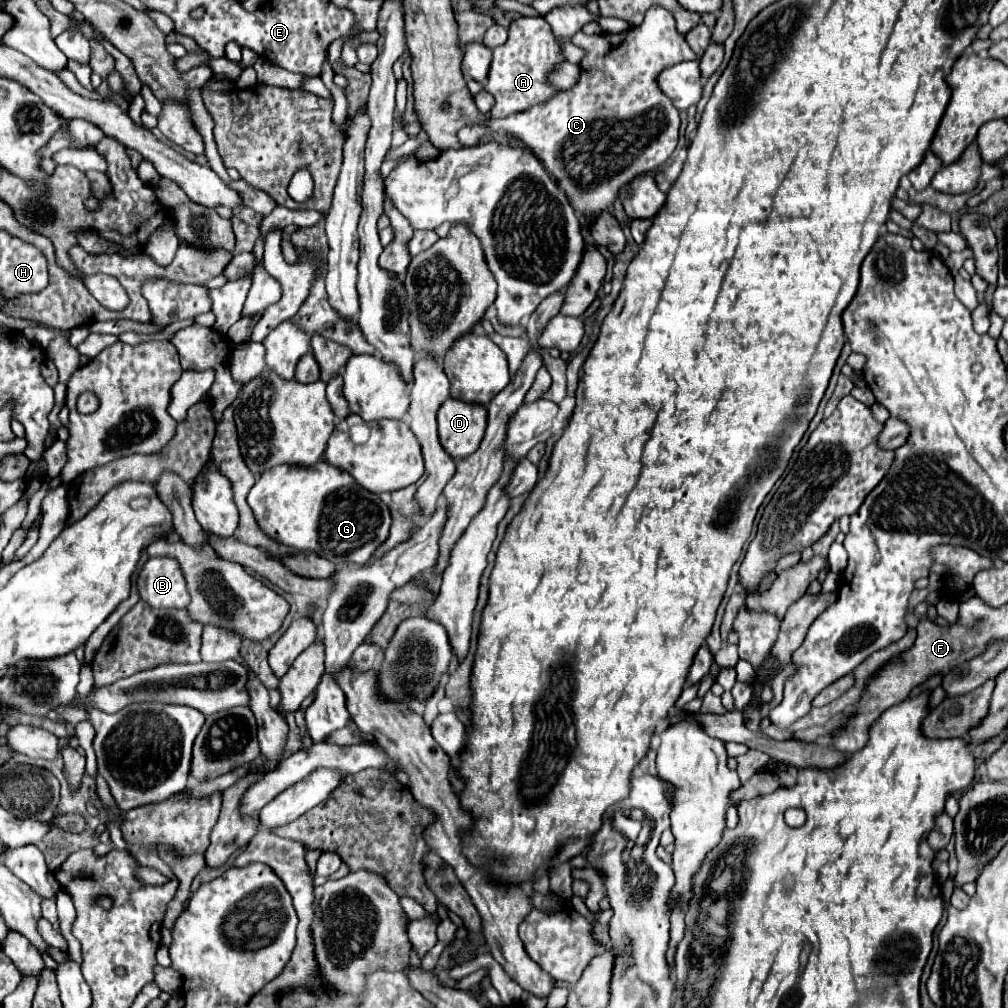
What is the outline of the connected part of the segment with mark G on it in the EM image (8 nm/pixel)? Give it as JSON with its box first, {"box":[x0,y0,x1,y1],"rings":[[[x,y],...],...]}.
{"box":[247,459,391,565],"rings":[[[325,459],[317,461],[311,467],[279,465],[273,467],[271,471],[263,471],[263,475],[259,475],[257,483],[251,487],[247,503],[253,509],[259,527],[269,537],[277,539],[283,545],[295,547],[299,551],[315,551],[323,559],[335,565],[343,565],[343,563],[365,565],[373,557],[375,549],[387,539],[391,525],[391,511],[379,499],[379,495],[369,493],[367,489],[357,485],[347,471],[333,467]]]}

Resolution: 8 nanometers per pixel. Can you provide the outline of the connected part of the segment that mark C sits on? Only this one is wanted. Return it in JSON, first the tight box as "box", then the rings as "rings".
{"box":[459,7,699,219],"rings":[[[651,7],[645,15],[645,21],[639,27],[631,27],[623,33],[611,35],[585,35],[577,33],[573,37],[579,45],[587,51],[585,59],[579,63],[581,67],[581,79],[579,83],[553,97],[551,101],[531,107],[529,111],[509,115],[505,119],[489,119],[487,125],[479,127],[465,127],[459,131],[459,139],[465,145],[475,145],[487,131],[507,131],[517,135],[545,165],[545,169],[559,179],[567,199],[571,205],[587,219],[611,209],[617,197],[619,187],[629,183],[633,177],[645,175],[645,171],[655,171],[659,165],[663,165],[673,149],[677,147],[677,135],[679,135],[679,111],[663,95],[663,91],[657,85],[657,75],[665,67],[683,63],[683,61],[697,61],[699,57],[691,51],[685,37],[675,29],[675,19],[669,11],[663,7]]]}

